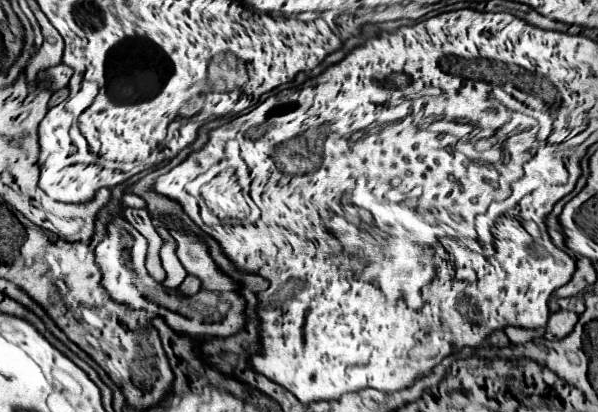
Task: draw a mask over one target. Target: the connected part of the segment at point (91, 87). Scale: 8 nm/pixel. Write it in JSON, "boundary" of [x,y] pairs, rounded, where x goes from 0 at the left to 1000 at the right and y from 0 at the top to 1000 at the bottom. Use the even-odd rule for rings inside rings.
{"boundary":[[[139,194],[135,211],[134,221],[110,248],[110,265],[120,274],[125,291],[134,282],[135,267],[154,255],[164,228],[164,204],[157,197]]]}

